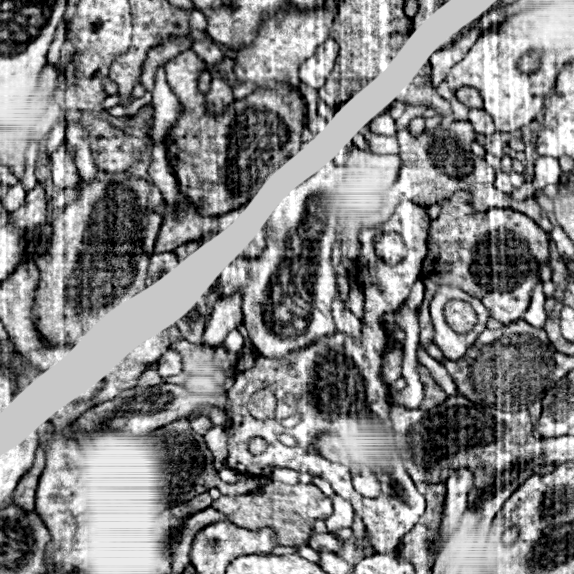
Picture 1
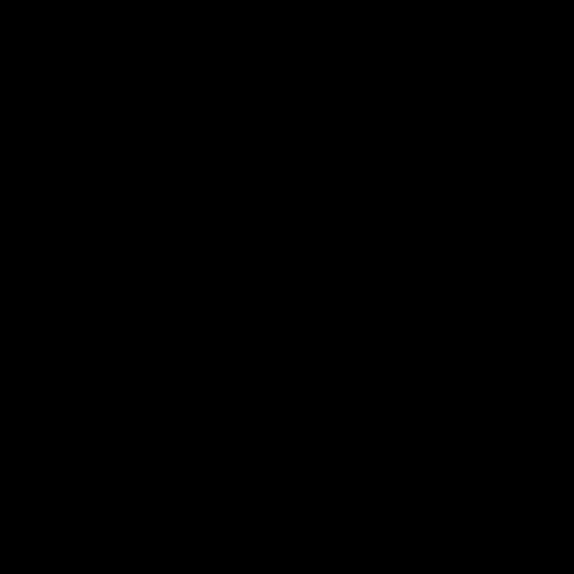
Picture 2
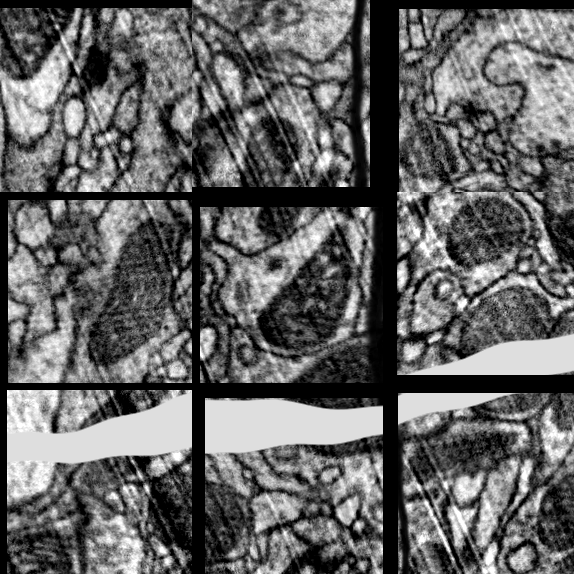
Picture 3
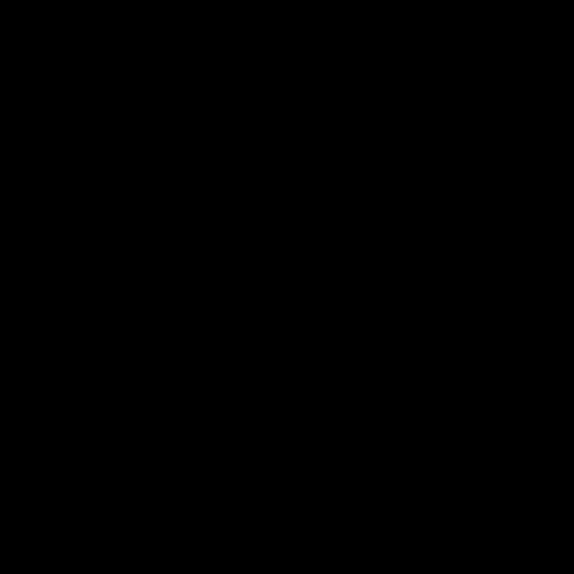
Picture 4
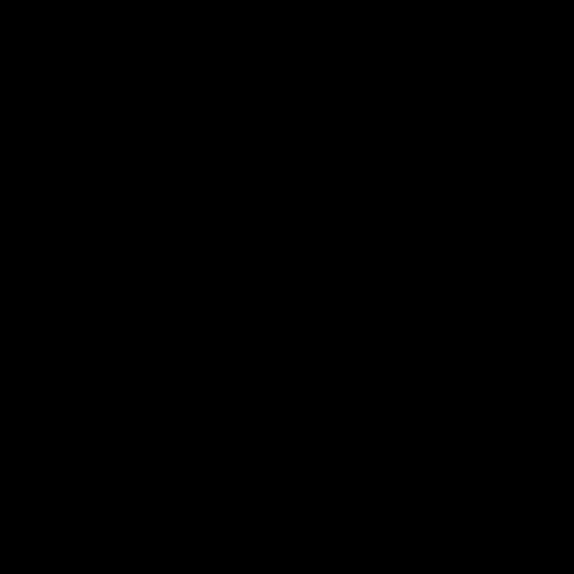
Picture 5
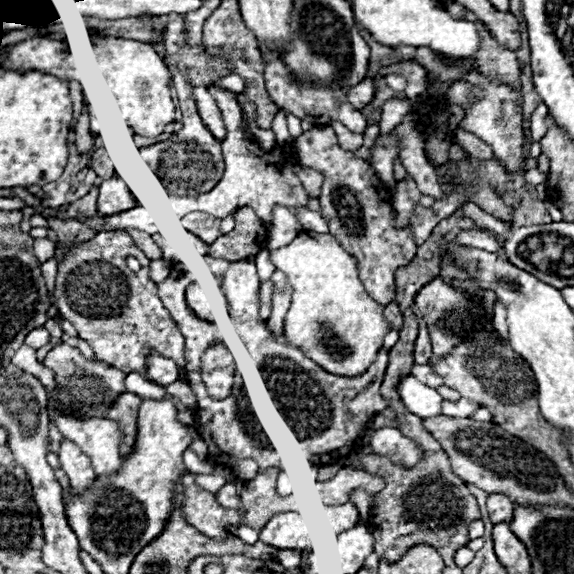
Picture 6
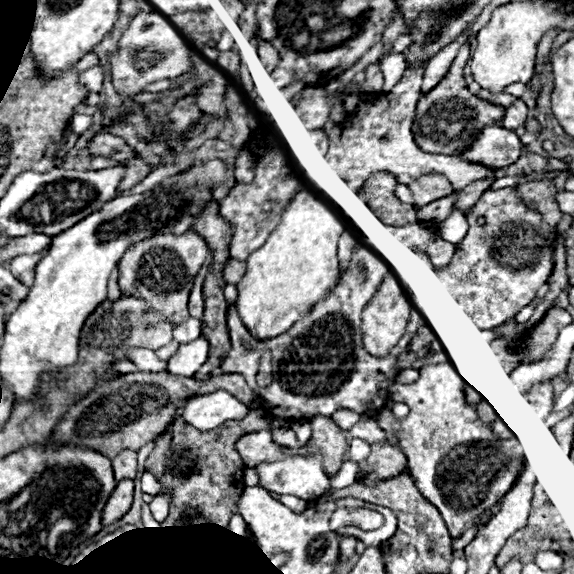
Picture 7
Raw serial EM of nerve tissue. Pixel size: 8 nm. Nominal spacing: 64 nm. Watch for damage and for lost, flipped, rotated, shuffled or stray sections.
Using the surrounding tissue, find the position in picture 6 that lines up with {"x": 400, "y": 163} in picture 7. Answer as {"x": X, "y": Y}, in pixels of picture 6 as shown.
{"x": 230, "y": 201}

